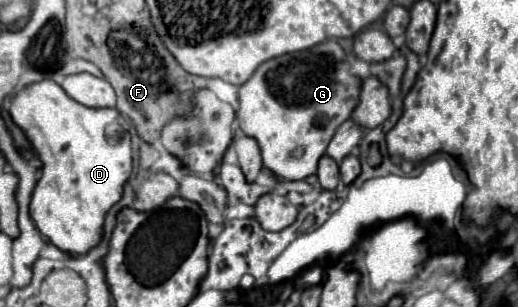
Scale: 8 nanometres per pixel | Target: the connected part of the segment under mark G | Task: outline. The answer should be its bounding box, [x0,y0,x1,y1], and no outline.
[238,39,360,181]

